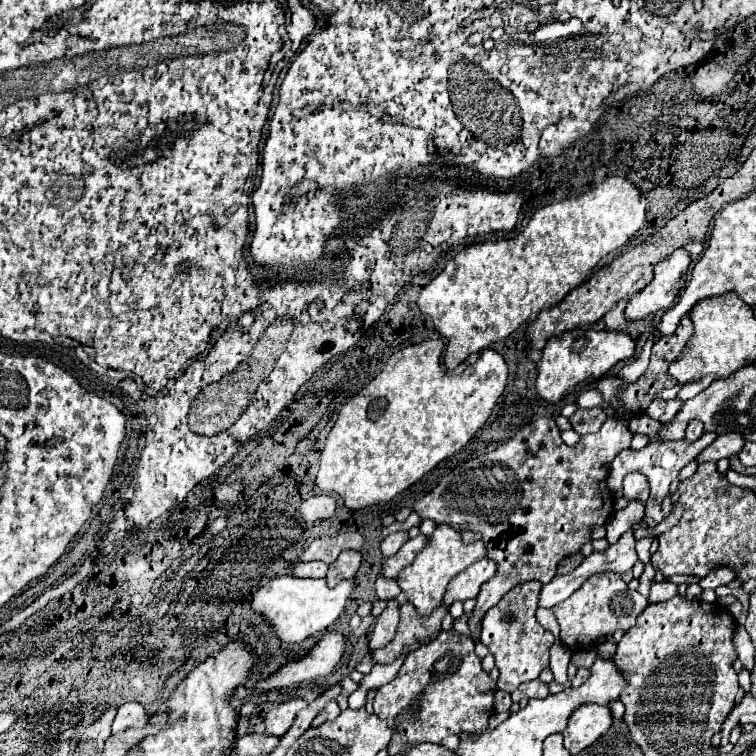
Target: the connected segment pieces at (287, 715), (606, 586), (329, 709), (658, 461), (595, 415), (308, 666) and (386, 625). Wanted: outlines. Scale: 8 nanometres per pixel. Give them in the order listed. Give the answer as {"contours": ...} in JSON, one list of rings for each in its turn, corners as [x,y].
{"contours":[[[[300,697],[294,698],[292,701],[279,704],[279,707],[271,709],[265,717],[265,733],[269,735],[285,735],[285,731],[289,731],[289,727],[293,725],[297,711],[302,709],[302,705],[306,706],[307,703]]],[[[605,573],[589,577],[569,599],[557,603],[557,607],[551,611],[555,613],[555,619],[561,627],[561,643],[569,651],[577,653],[595,647],[601,637],[613,635],[615,631],[629,631],[635,625],[637,615],[647,605],[647,597],[643,597],[639,591],[631,591],[621,575]]],[[[331,701],[331,703],[329,703],[329,705],[327,705],[327,707],[325,707],[325,709],[323,709],[315,719],[313,719],[313,723],[311,723],[311,725],[313,725],[313,727],[315,727],[315,725],[323,725],[325,721],[335,719],[339,713],[341,713],[341,709],[339,709],[337,701]]],[[[705,433],[701,439],[693,441],[693,443],[685,443],[685,441],[673,441],[673,443],[661,443],[661,441],[651,441],[647,447],[643,447],[641,451],[633,451],[633,449],[623,449],[615,459],[613,459],[613,465],[611,465],[611,471],[607,479],[607,486],[614,497],[623,496],[622,482],[624,476],[629,471],[639,471],[643,473],[647,479],[649,479],[649,485],[651,485],[651,495],[647,499],[647,505],[645,505],[645,517],[659,523],[663,519],[661,515],[661,501],[665,499],[667,491],[669,491],[669,485],[673,479],[677,479],[679,471],[691,463],[705,447],[709,447],[713,441],[715,441],[717,435],[713,433]]],[[[593,407],[593,409],[579,409],[575,415],[569,417],[569,421],[573,423],[573,429],[579,435],[587,435],[587,433],[597,433],[601,429],[601,425],[605,423],[607,415],[605,409],[601,407]]],[[[323,633],[319,643],[299,661],[293,661],[273,673],[269,679],[257,683],[257,691],[269,691],[277,687],[287,687],[299,681],[325,677],[333,671],[345,651],[345,637],[341,633]]],[[[391,599],[387,601],[387,607],[385,611],[377,617],[377,623],[375,623],[375,629],[371,633],[371,641],[369,641],[369,647],[371,651],[379,649],[379,647],[385,647],[393,635],[395,635],[395,629],[397,629],[397,623],[399,623],[399,607],[401,603],[397,599]]]]}

